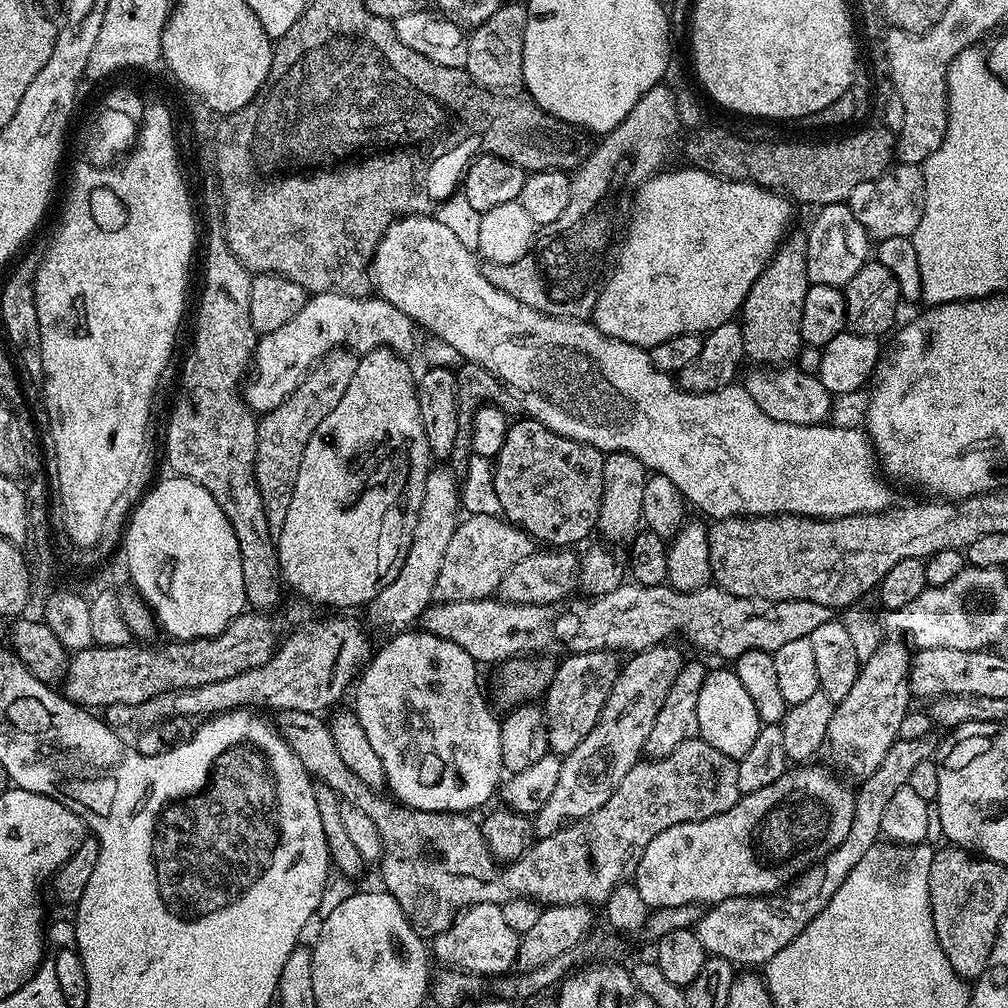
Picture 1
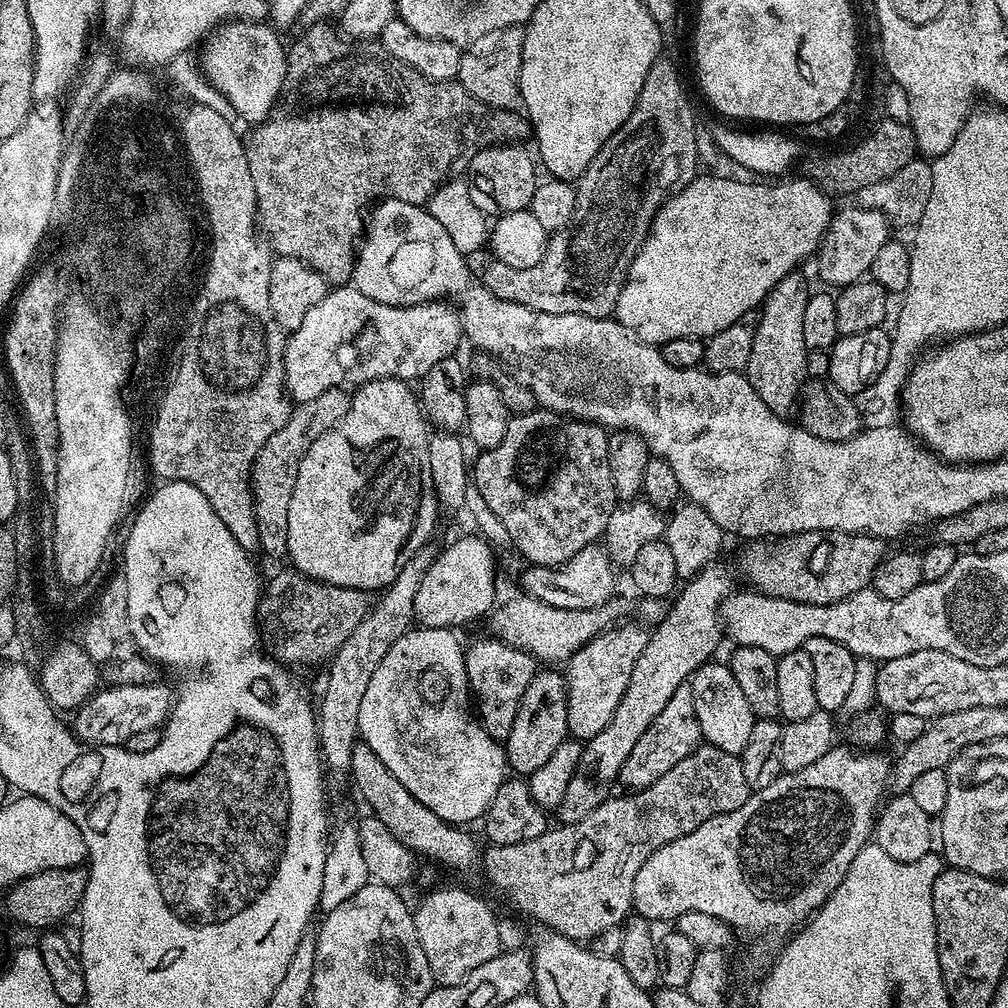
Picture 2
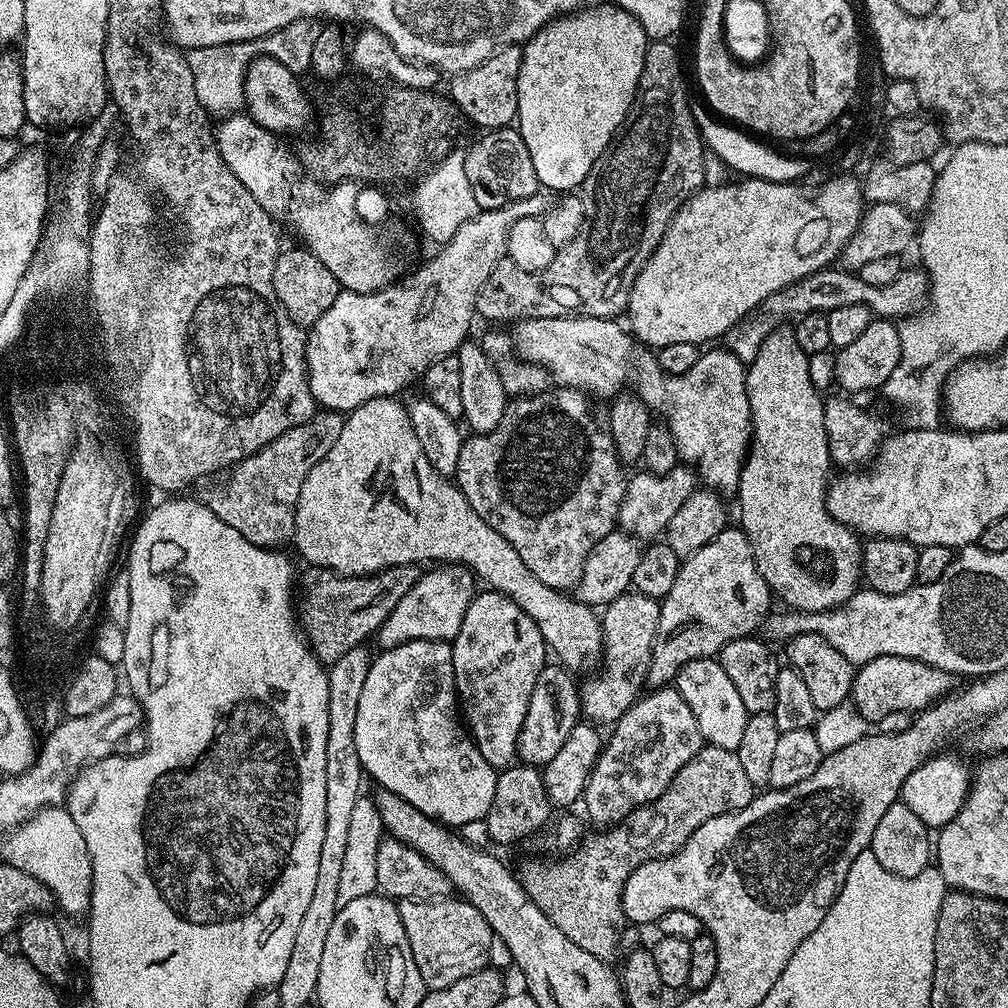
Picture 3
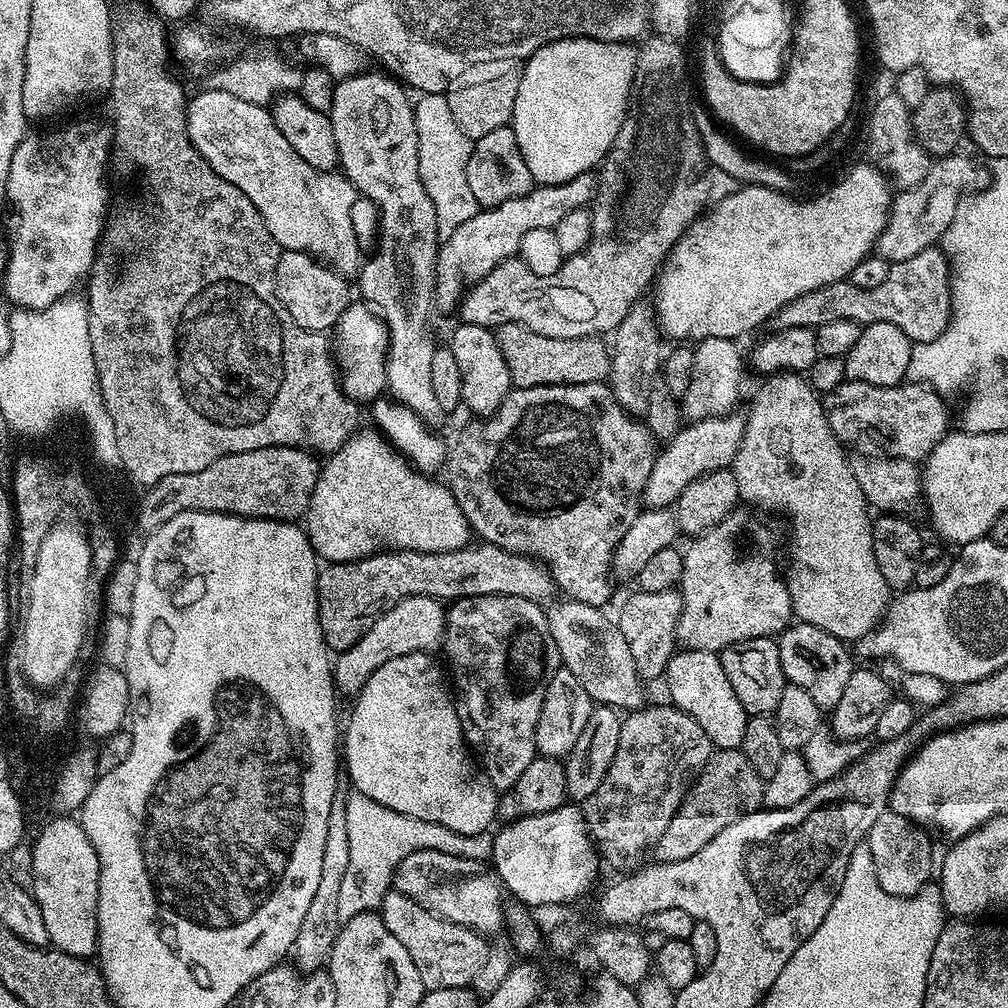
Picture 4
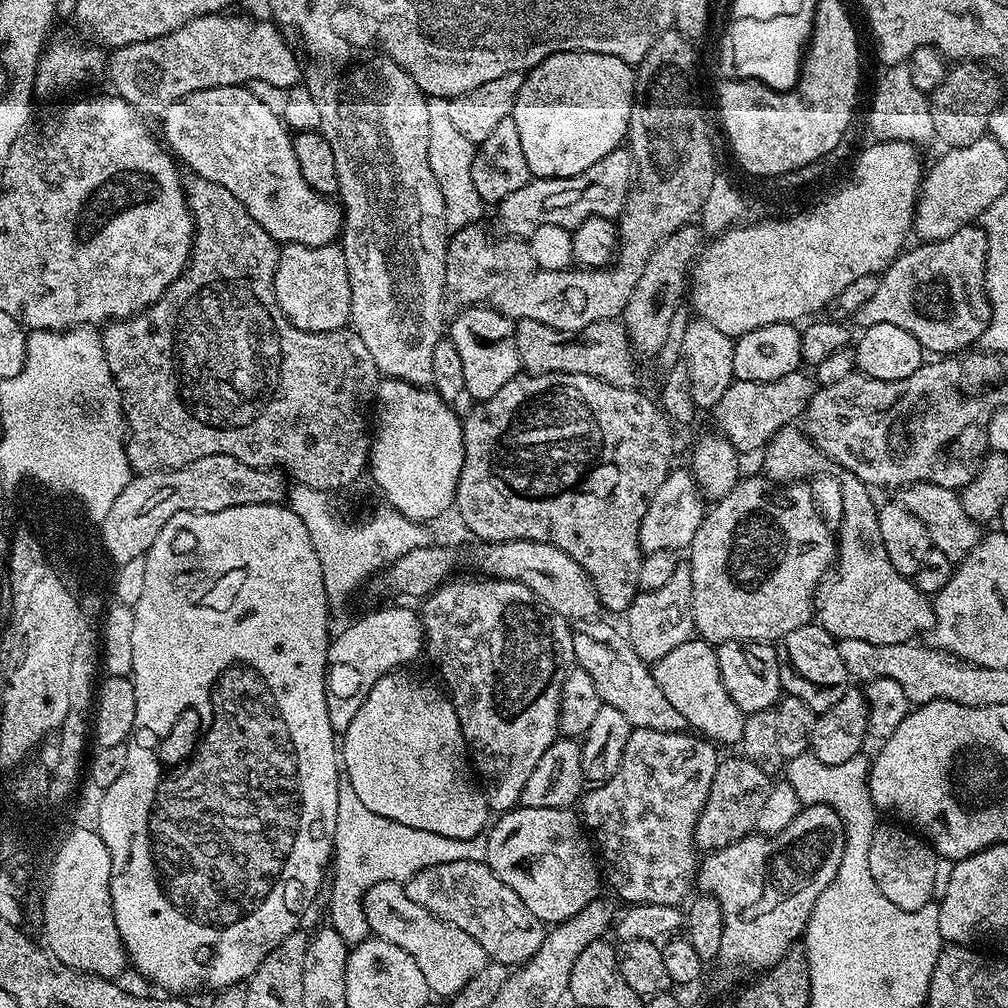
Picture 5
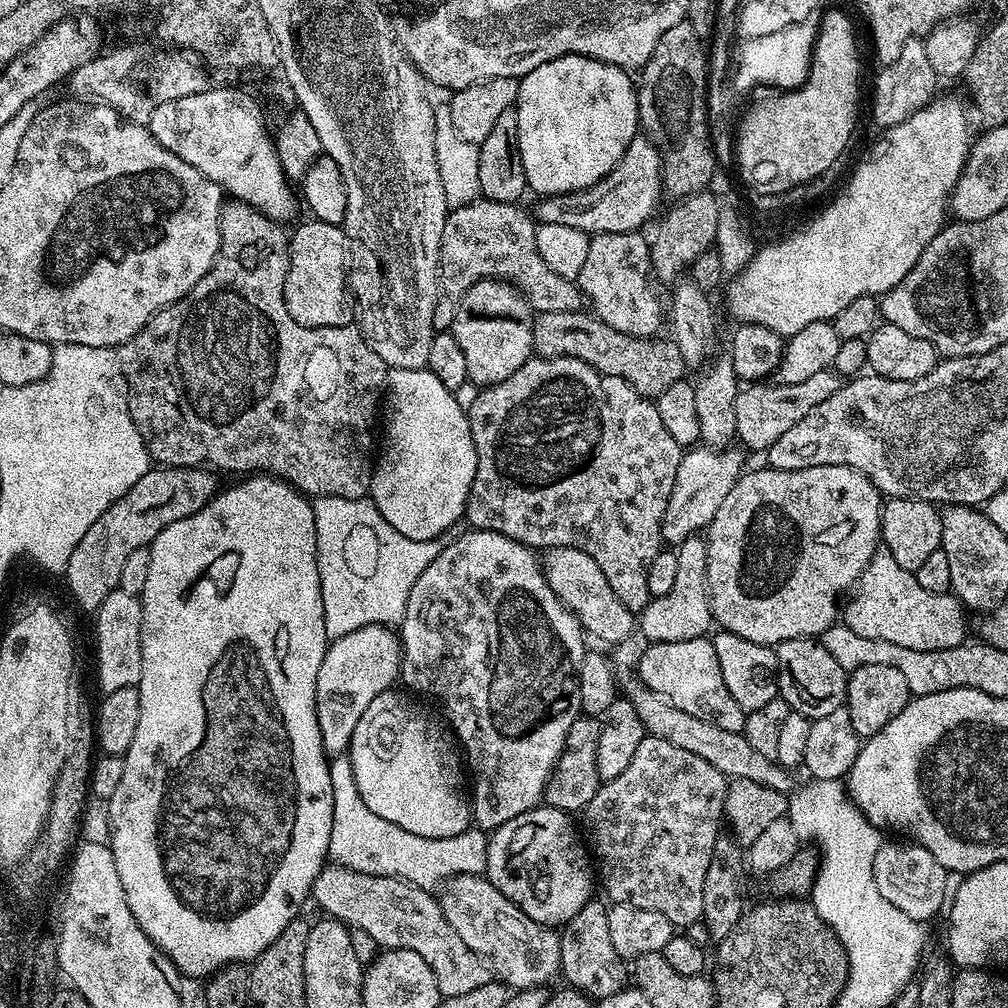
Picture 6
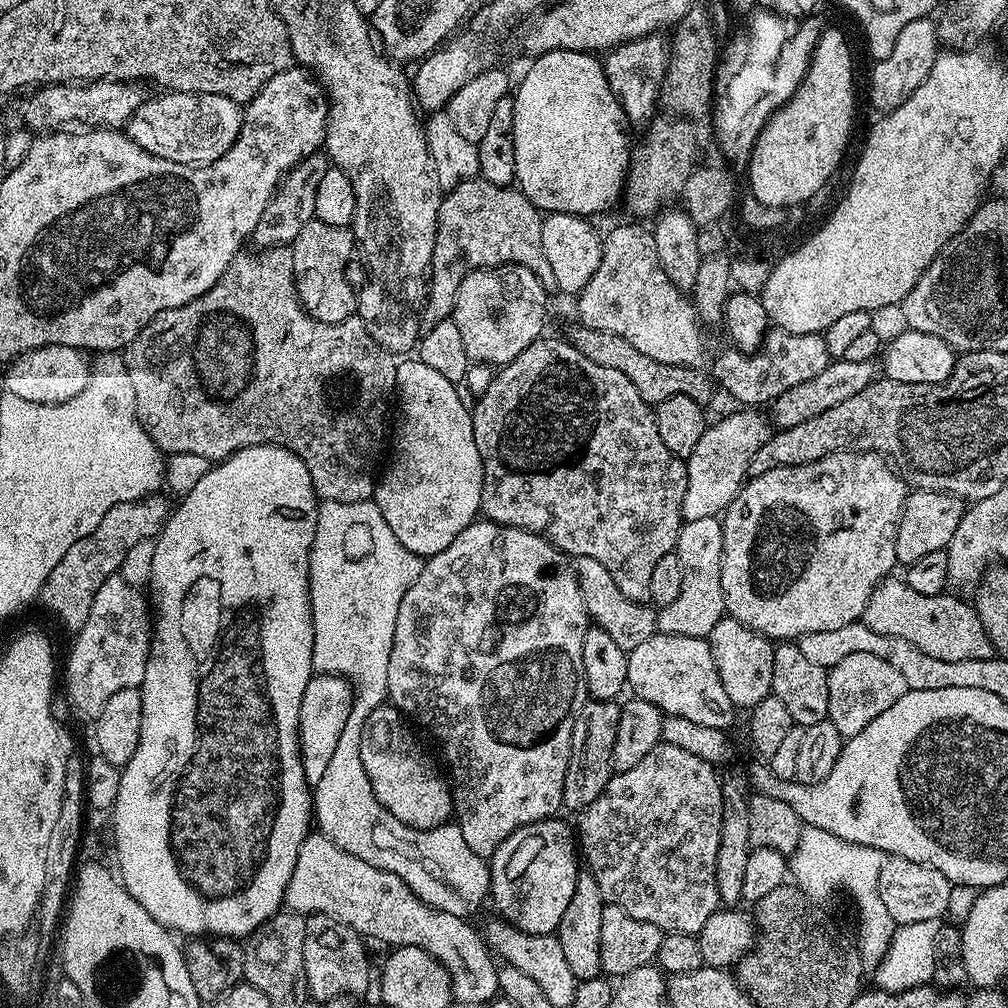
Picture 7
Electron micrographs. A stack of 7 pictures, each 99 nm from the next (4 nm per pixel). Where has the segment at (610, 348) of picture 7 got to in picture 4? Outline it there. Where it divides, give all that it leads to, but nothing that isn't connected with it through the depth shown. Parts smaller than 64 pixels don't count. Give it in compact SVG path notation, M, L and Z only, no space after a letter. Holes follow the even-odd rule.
M506 322L495 328L498 350L506 358L506 370L517 388L546 386L547 384L599 384L607 381L612 365L610 348L596 336L578 338L550 338L538 334L518 322Z

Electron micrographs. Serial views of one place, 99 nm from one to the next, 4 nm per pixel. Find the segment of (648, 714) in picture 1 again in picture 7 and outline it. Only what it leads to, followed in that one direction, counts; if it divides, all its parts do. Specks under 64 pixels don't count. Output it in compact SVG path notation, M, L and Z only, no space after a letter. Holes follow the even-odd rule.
M831 452L821 460L806 462L802 466L782 466L778 470L766 470L766 474L751 477L722 513L724 529L720 565L725 613L742 622L742 626L750 626L750 630L767 636L773 642L796 642L800 637L814 634L818 630L838 630L838 626L857 623L863 617L866 602L870 602L870 594L874 594L881 580L889 579L893 575L892 567L897 567L894 538L908 493L903 476L876 452Z

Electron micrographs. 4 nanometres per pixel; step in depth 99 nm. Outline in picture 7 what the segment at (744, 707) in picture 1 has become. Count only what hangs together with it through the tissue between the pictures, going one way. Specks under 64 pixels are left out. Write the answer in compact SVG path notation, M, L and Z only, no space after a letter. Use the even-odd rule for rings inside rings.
M661 631L646 638L646 642L634 646L634 650L628 653L628 688L635 699L650 702L669 716L690 718L690 722L699 722L701 726L728 730L738 715L736 705L730 702L726 689L722 687L722 678L718 678L718 666L714 666L714 654L710 654L710 646L705 638L675 636Z

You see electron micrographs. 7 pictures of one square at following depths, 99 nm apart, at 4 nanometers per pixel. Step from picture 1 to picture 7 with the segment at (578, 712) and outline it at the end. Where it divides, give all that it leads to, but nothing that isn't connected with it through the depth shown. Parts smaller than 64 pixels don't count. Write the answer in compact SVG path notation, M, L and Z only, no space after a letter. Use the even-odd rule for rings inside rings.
M720 516L685 520L680 525L674 551L678 558L682 558L682 590L678 593L678 598L670 602L670 606L657 611L656 626L659 631L675 636L706 638L710 630L714 630L714 625L726 615L720 565L723 529Z

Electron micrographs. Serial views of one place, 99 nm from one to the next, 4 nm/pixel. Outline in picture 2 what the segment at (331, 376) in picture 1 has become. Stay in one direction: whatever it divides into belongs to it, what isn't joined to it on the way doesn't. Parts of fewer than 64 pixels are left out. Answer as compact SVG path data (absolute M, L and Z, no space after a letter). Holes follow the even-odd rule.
M343 387L331 388L326 390L324 394L318 394L318 398L293 407L292 417L286 422L286 426L282 426L282 430L275 432L270 438L270 442L266 442L266 446L262 446L262 450L256 456L256 461L252 467L252 501L254 502L254 514L258 522L259 551L261 553L265 552L268 556L287 557L286 534L290 527L290 497L294 495L294 482L298 478L298 466L302 462L306 450L310 450L310 446L314 441L322 434L329 432L350 410L352 398L347 391L345 393L344 391Z

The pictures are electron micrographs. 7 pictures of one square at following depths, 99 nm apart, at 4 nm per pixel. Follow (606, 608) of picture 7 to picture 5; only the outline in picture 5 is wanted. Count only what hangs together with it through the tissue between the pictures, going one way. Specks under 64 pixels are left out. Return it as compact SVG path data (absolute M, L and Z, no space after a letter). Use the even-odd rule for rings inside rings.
M494 540L480 542L476 548L476 568L481 577L493 580L513 580L533 592L546 605L549 612L564 617L569 622L591 620L601 615L600 599L592 579L558 546L533 540Z

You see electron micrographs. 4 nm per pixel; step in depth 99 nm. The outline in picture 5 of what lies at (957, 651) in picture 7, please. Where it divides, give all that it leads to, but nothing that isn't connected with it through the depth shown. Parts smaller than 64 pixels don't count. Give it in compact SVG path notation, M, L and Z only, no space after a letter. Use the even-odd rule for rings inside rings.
M841 471L840 475L840 508L844 513L840 516L840 532L838 528L838 563L834 570L829 571L828 575L820 581L816 588L816 598L814 601L814 620L821 624L830 635L836 637L837 641L846 638L859 638L861 642L874 642L875 644L906 644L917 639L919 632L927 633L932 625L936 623L936 615L932 609L932 600L925 593L917 590L915 583L909 577L898 574L890 562L890 554L886 554L886 545L882 543L882 533L878 531L878 504L872 501L869 485L864 484L854 474Z

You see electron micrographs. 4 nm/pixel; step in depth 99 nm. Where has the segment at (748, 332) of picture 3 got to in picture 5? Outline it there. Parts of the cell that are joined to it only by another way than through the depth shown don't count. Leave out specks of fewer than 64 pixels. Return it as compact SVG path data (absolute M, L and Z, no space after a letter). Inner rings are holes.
M969 226L950 238L930 240L900 253L880 276L878 294L857 308L854 319L861 329L890 322L914 334L928 354L956 354L967 349L992 319L992 304L984 288L988 236L983 228ZM912 248L912 249L911 249ZM968 344L968 345L967 345ZM936 352L936 353L932 353Z

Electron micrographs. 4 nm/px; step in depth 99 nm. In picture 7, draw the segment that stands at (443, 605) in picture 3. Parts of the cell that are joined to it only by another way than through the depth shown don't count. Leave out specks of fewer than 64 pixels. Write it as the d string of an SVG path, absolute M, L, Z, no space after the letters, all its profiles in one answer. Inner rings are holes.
M316 674L306 686L300 711L300 757L309 785L322 782L322 774L326 774L330 757L334 755L338 740L342 738L342 730L352 713L353 699L353 685L343 676Z

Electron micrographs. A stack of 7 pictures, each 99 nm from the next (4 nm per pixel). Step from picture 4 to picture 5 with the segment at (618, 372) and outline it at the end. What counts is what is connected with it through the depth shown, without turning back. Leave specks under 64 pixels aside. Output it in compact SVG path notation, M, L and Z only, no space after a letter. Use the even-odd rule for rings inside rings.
M690 223L674 230L674 234L663 240L654 250L654 254L650 254L650 262L646 262L646 270L642 270L642 278L638 278L638 286L634 286L634 294L630 294L622 313L628 341L641 357L655 357L656 351L665 341L670 318L685 299L686 289L690 284L690 269L705 243L704 229Z

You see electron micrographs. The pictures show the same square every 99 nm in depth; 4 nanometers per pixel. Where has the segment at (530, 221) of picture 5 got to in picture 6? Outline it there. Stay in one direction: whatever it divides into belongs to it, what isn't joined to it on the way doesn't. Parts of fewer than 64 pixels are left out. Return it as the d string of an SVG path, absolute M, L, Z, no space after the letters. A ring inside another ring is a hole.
M638 134L630 146L624 149L618 166L614 166L606 178L594 182L594 186L586 190L537 199L534 216L540 224L574 226L574 230L582 230L592 236L640 232L643 224L652 215L657 215L656 207L660 204L660 196L662 197L660 152L647 136Z

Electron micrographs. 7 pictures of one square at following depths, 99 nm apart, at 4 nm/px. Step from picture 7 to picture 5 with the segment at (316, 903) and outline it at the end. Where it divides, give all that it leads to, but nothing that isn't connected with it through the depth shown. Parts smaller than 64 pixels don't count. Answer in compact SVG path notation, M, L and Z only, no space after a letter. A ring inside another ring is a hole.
M389 878L386 882L372 886L364 896L364 910L371 935L394 942L394 946L402 946L402 950L406 950L406 954L418 962L418 970L422 970L422 975L426 977L429 993L436 995L437 992L440 996L451 998L489 963L488 955L482 946L478 946L478 942L474 942L474 938L470 938L470 934L418 906L418 902L406 894L404 884L395 879Z

